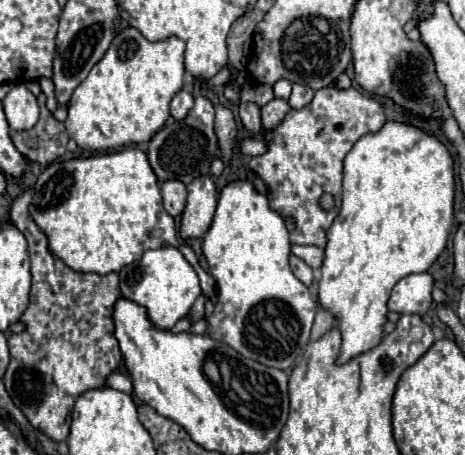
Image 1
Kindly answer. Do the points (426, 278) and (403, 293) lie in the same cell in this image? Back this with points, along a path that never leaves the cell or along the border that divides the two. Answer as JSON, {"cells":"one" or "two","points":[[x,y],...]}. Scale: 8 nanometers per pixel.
{"cells":"one","points":[[411,296]]}

